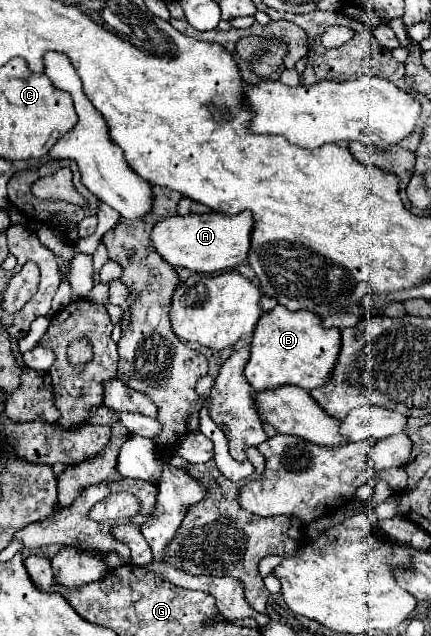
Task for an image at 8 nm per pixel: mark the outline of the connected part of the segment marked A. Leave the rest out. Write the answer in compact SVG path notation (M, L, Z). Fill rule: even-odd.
M244 210L234 216L226 216L222 212L208 214L192 214L192 216L172 216L160 220L152 230L152 242L156 252L172 266L184 266L194 272L214 274L218 270L236 268L238 264L248 260L250 236L254 228L252 212Z

